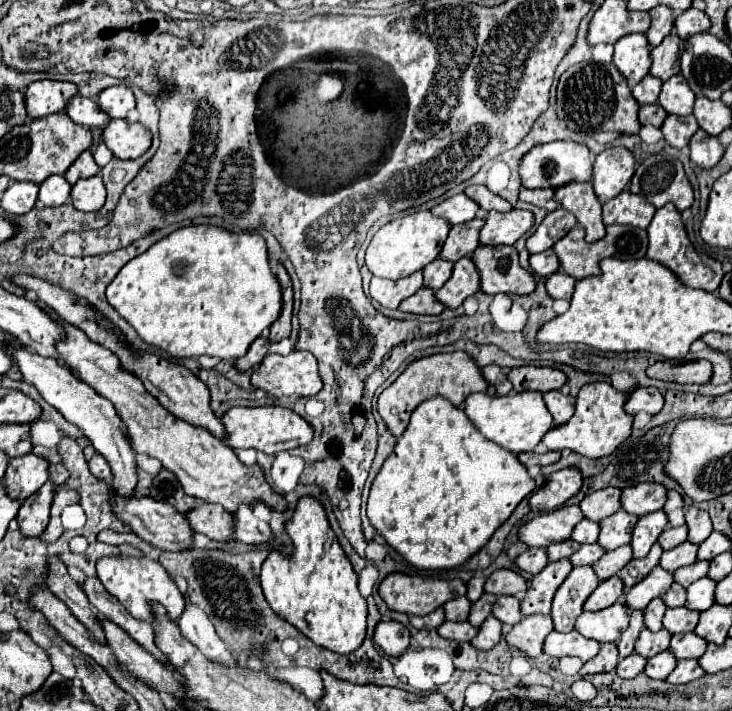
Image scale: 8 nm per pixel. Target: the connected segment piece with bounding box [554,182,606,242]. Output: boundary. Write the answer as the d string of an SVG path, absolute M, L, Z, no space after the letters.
M570 182L554 190L554 200L568 212L572 212L580 226L586 230L586 242L596 242L604 236L602 224L602 204L598 202L592 184L584 182Z

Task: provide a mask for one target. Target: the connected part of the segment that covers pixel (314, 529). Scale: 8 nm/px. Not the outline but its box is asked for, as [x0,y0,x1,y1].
[260,496,366,654]

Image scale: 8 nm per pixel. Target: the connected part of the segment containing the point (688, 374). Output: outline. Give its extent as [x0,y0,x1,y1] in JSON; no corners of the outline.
[648,360,712,384]

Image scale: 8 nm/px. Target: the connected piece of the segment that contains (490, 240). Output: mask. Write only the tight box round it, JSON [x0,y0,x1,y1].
[480,208,534,244]

